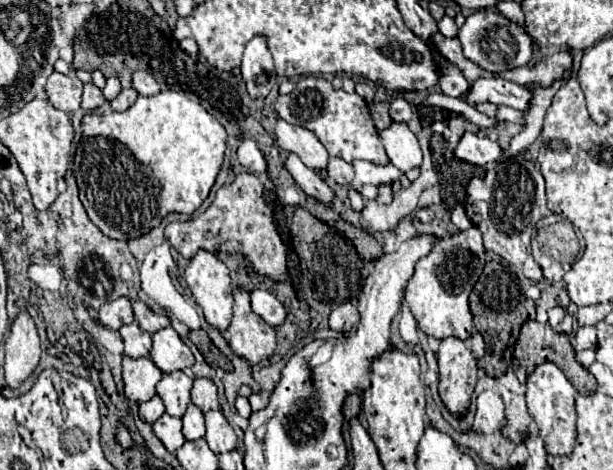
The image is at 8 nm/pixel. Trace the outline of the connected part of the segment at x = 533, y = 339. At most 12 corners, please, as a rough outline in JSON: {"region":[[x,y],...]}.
{"region":[[536,321],[522,325],[512,369],[526,383],[536,365],[556,363],[582,393],[596,379],[576,361],[568,335]]}

